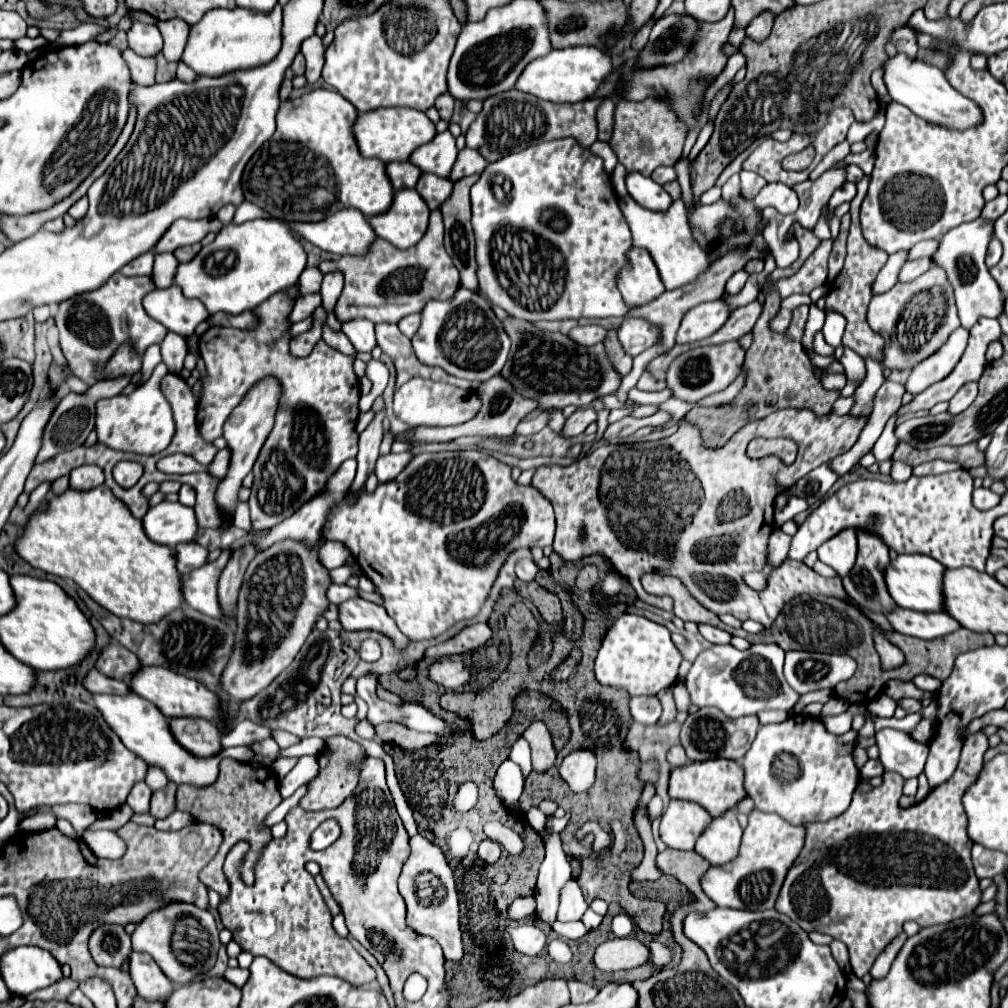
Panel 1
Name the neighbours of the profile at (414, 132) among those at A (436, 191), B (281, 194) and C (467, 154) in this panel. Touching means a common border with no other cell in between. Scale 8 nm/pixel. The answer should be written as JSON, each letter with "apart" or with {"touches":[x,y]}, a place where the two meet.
{"A":"apart","B":{"touches":[358,148]},"C":"apart"}

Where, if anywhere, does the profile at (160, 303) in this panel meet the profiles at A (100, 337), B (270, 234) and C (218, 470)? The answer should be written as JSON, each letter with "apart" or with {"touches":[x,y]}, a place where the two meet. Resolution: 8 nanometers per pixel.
{"A":{"touches":[148,313]},"B":{"touches":[192,298]},"C":"apart"}

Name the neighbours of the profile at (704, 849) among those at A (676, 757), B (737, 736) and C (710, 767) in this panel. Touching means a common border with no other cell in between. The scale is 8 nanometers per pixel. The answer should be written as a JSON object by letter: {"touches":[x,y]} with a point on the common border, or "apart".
{"A":"apart","B":"apart","C":{"touches":[723,813]}}

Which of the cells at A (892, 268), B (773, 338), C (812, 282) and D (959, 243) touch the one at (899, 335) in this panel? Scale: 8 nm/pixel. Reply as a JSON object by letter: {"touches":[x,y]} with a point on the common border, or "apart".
{"A":{"touches":[885,291]},"B":"apart","C":"apart","D":{"touches":[952,291]}}

